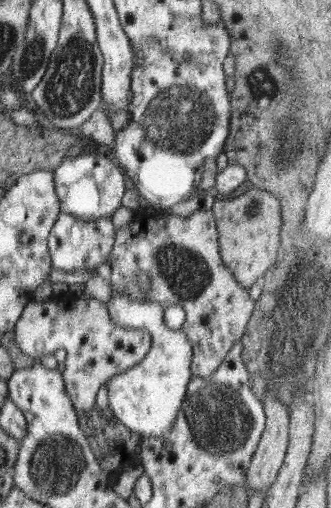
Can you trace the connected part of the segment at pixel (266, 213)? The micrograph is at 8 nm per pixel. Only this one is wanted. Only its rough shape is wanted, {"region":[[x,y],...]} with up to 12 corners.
{"region":[[217,197],[221,256],[253,289],[276,262],[280,202]]}

